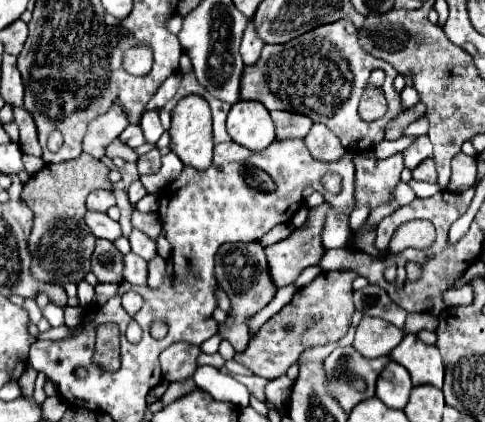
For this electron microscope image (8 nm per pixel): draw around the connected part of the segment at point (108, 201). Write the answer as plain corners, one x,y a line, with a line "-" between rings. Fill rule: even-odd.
98,189
94,193
90,193
88,197
88,209
92,211
108,211
112,205
116,205
116,199
114,199
114,193
108,191
108,189

